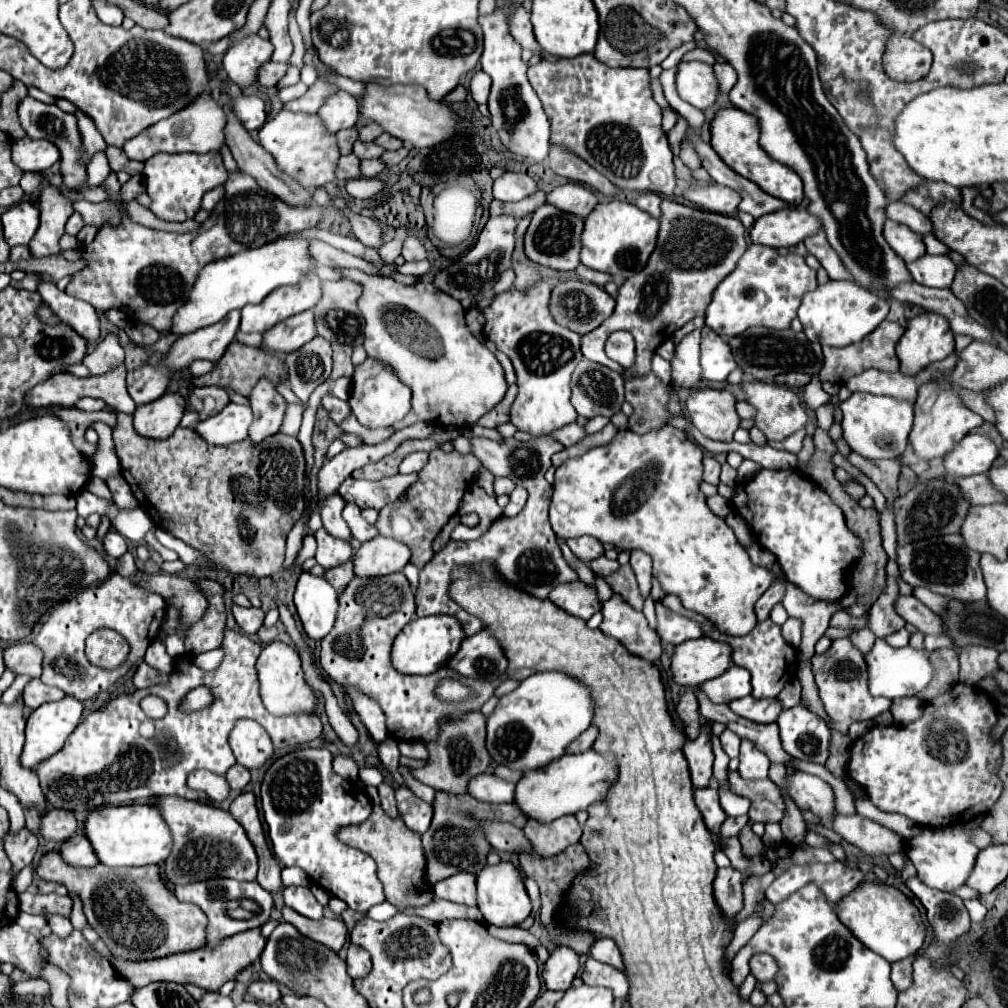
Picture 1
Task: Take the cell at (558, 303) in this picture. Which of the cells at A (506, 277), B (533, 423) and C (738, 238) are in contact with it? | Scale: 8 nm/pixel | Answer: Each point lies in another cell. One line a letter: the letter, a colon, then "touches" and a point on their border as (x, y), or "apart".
A: apart
B: touches (554, 319)
C: touches (603, 320)

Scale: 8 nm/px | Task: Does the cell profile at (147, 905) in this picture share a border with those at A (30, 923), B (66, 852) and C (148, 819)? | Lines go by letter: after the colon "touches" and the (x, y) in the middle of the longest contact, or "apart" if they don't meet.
A: apart
B: touches (74, 867)
C: touches (129, 867)

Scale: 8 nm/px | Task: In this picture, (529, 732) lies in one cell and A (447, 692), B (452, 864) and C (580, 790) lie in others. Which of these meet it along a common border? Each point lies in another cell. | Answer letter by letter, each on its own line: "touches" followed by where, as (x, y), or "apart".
A: apart
B: apart
C: touches (545, 764)

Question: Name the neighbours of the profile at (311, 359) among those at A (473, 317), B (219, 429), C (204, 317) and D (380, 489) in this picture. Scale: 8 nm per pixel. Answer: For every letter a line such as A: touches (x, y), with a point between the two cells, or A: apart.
A: apart
B: apart
C: apart
D: apart

